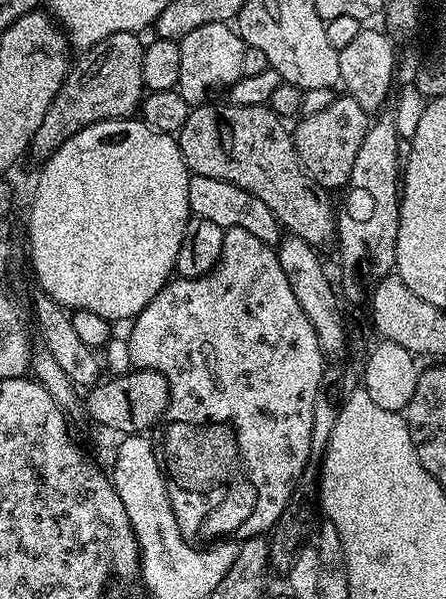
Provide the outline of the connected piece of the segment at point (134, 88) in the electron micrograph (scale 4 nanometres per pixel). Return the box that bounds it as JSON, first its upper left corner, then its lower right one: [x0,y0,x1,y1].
[31,32,147,159]

